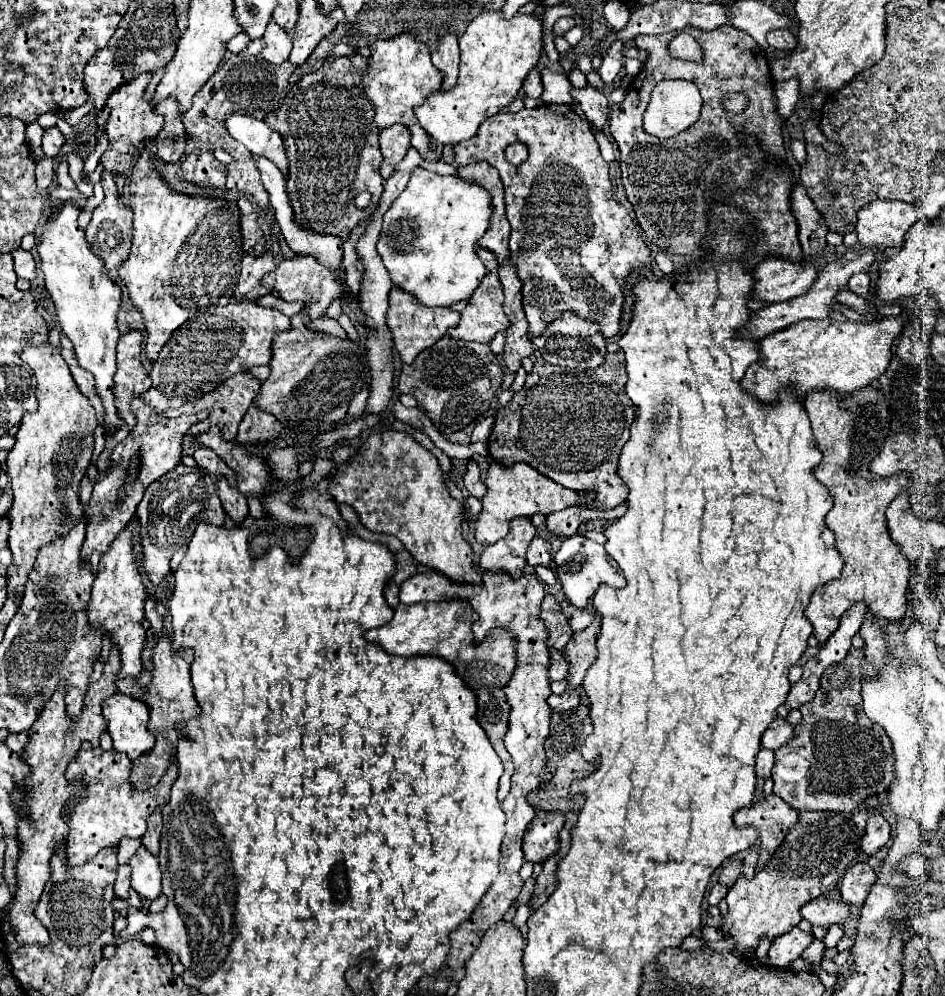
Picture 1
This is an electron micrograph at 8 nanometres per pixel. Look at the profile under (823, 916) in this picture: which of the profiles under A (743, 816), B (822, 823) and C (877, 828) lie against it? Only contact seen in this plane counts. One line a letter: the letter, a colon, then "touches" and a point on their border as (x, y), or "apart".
A: apart
B: touches (808, 901)
C: apart

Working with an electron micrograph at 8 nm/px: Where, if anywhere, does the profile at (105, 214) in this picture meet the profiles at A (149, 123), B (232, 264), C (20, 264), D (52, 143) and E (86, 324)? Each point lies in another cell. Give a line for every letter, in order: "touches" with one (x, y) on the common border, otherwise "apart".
A: touches (109, 171)
B: touches (131, 237)
C: apart
D: apart
E: touches (93, 251)

